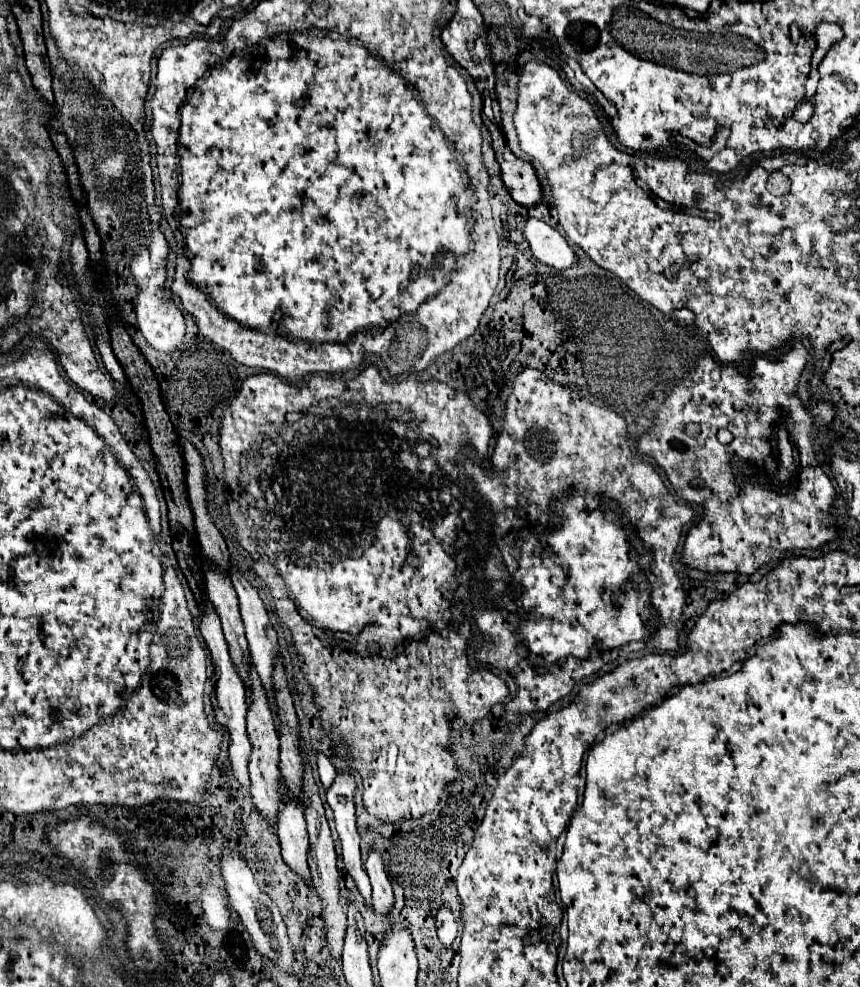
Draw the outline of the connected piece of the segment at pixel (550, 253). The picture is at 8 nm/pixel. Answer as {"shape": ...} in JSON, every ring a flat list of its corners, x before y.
{"shape":[[528,218,522,234,528,240,532,256,538,262,552,266,552,268,558,268,558,270,570,268,576,262,574,250,570,248,568,240,564,236,560,236,546,222,536,220,536,218]]}

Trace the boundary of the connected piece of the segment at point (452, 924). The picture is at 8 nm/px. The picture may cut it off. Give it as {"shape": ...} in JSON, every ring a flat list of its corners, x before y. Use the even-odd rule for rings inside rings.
{"shape":[[442,906,438,910,438,914,436,914,436,928,438,928,438,938,444,944,444,948,450,948,456,934,458,934,458,918,456,918,456,914,450,908]]}

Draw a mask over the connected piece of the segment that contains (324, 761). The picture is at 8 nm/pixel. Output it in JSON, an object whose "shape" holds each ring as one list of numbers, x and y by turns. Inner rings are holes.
{"shape":[[318,754,318,776,320,776,326,790,332,786,334,778,336,778,336,768,332,766,330,758,324,756,324,754]]}

